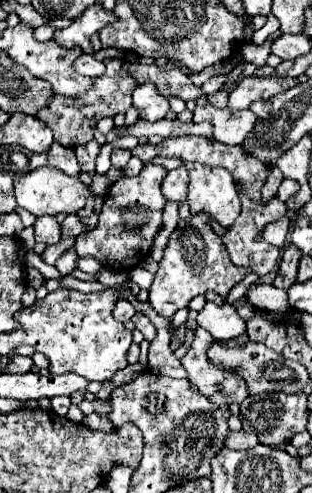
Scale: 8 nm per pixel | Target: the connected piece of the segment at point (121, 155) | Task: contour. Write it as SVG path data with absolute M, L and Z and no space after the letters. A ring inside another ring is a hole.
M113 148L113 152L111 152L111 164L117 170L123 170L125 164L129 162L129 158L131 158L131 152L125 148Z

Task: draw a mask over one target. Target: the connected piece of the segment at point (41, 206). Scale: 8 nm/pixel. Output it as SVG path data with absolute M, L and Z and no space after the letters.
M37 168L15 176L15 198L21 208L29 210L35 216L45 216L45 214L55 216L59 212L75 214L85 206L85 200L89 198L89 188L79 178L71 178L59 170Z

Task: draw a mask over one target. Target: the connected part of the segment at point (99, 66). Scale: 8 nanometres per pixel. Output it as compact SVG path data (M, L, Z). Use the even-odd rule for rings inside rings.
M81 54L81 56L73 62L73 66L75 66L75 70L77 70L79 74L89 76L89 78L95 78L95 76L103 74L103 70L105 70L105 64L103 64L101 60L97 60L95 56L91 56L91 54Z

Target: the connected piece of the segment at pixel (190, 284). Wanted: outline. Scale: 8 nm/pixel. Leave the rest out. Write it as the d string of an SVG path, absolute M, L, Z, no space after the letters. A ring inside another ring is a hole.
M186 201L179 206L179 214L180 219L183 220L179 220L175 232L169 238L163 260L159 262L159 270L157 270L151 290L149 290L149 302L151 302L153 310L165 318L171 318L177 310L187 308L187 304L195 296L205 294L209 290L217 292L225 298L229 294L229 290L247 276L247 268L237 268L227 258L227 250L225 250L221 238L211 230L207 214L191 216ZM201 256L205 258L203 268L201 268Z

